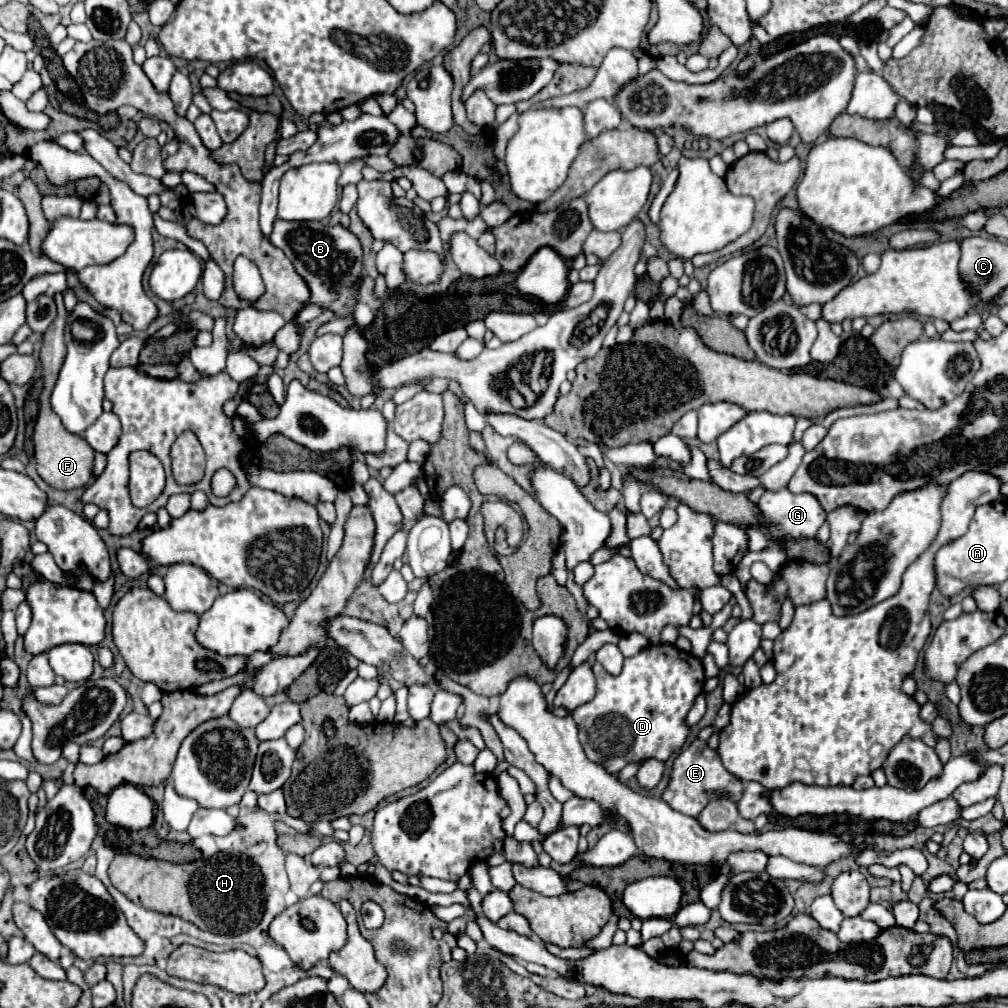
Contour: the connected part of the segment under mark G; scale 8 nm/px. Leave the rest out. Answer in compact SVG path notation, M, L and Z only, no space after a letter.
M788 488L780 492L764 492L758 500L760 514L764 518L764 524L760 526L766 538L776 544L778 548L784 548L788 540L800 540L800 538L816 538L818 528L826 520L826 512L818 504L818 500L812 494L792 494Z

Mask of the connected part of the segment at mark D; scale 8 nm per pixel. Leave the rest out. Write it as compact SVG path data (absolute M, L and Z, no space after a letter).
M652 644L642 652L638 652L636 656L626 658L620 676L606 674L598 662L592 666L592 670L596 676L596 696L592 702L572 712L572 718L580 728L580 744L584 746L588 760L604 766L608 774L616 774L628 762L632 762L632 758L634 762L644 762L646 758L668 760L676 750L684 746L690 734L690 726L686 724L686 714L694 706L694 700L704 686L704 668L696 656L678 650L672 644L658 644L658 646Z

